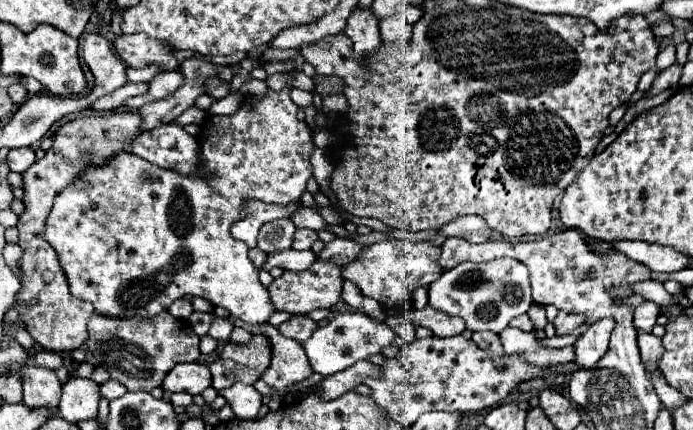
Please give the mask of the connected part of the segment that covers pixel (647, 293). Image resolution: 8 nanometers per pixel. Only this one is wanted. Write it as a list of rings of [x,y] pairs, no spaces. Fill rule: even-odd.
[[[640,281],[634,285],[634,291],[642,295],[648,301],[654,301],[658,305],[668,305],[670,303],[670,293],[662,287],[658,281]]]

